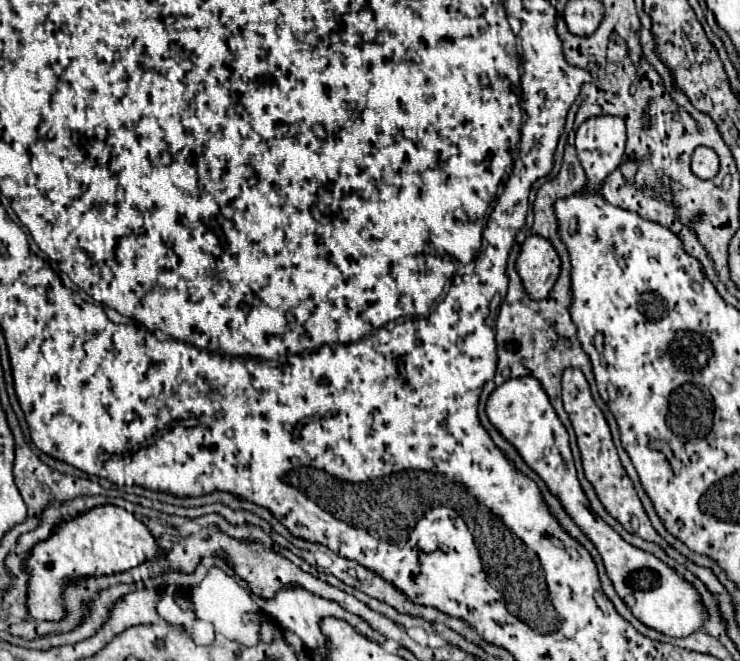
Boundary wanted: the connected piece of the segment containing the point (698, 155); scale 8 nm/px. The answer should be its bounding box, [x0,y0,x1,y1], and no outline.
[692,147,718,179]

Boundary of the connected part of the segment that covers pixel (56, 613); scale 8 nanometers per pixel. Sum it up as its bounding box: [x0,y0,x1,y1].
[26,507,156,621]

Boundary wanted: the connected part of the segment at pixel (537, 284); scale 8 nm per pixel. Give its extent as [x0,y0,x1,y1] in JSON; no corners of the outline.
[516,235,560,299]

